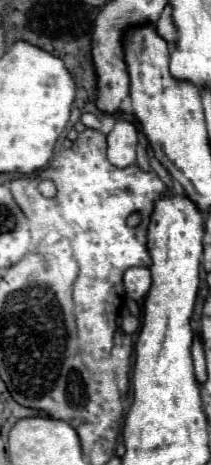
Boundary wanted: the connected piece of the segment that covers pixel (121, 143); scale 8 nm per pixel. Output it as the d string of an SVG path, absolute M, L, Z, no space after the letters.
M118 120L112 132L106 136L106 140L108 140L108 150L106 150L108 160L116 168L126 168L136 162L138 136L136 136L136 126L132 122Z

